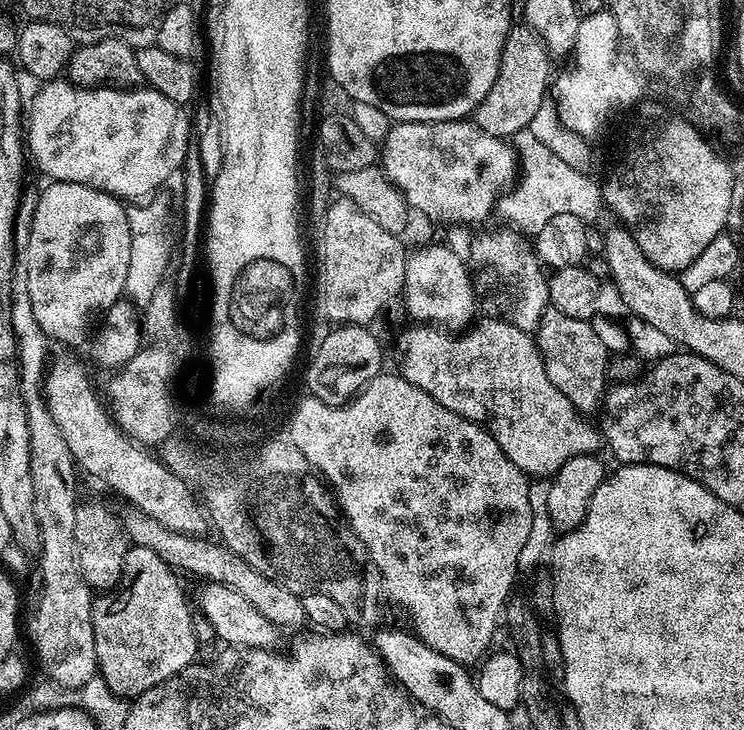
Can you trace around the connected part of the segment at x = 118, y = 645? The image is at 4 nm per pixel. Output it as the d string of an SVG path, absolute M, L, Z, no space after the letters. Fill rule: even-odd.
M132 546L129 547L122 562L122 574L115 588L93 599L96 667L106 686L110 686L110 690L117 696L121 698L140 696L146 690L166 682L197 659L198 645L192 625L194 612L193 609L188 609L188 600L180 589L179 578L181 579L170 565L162 562L158 554L154 554L154 550L146 550L146 546Z

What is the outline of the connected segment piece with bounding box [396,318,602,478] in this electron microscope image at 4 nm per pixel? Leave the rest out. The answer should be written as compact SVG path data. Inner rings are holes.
M487 318L488 320L477 319L471 326L460 330L452 331L446 328L437 328L431 324L413 323L413 328L404 328L400 332L400 337L396 340L396 356L400 359L399 375L406 378L406 382L410 382L414 386L418 386L418 390L426 390L426 394L430 394L430 398L434 398L434 402L438 402L442 406L446 406L446 410L450 410L454 414L458 414L467 420L473 420L475 424L480 425L494 438L494 442L498 442L498 446L502 446L502 450L506 454L506 458L510 458L510 462L514 462L514 466L518 466L518 470L522 470L525 476L529 478L551 478L570 458L578 458L579 456L590 456L599 453L602 448L602 436L595 427L592 428L587 424L585 417L577 412L575 406L564 397L560 390L554 390L554 382L550 382L550 378L546 378L546 366L544 360L540 357L539 350L536 349L536 341L531 335L522 330L518 330L518 326L507 324L499 318Z

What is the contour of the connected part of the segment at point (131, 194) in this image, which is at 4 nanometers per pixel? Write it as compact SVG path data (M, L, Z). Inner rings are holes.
M57 78L47 81L43 85L44 88L32 100L32 113L26 116L26 136L30 141L30 152L36 155L36 164L49 177L52 182L62 184L81 184L82 186L90 186L102 190L106 194L115 196L121 202L133 204L149 204L157 195L156 192L172 175L179 173L184 166L184 160L187 157L187 144L190 135L188 129L188 116L183 107L174 102L170 102L170 98L166 98L166 94L162 94L158 90L141 86L138 88L79 88L77 84L72 83L67 78Z

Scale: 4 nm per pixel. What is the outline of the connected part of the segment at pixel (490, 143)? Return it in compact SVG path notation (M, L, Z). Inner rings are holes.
M468 118L393 123L379 149L378 164L413 213L421 212L428 220L445 220L448 224L480 224L488 215L491 217L497 201L518 176L513 145L507 139L486 134Z

